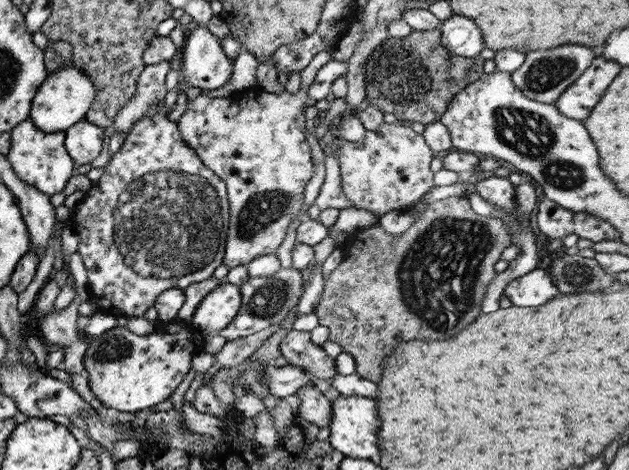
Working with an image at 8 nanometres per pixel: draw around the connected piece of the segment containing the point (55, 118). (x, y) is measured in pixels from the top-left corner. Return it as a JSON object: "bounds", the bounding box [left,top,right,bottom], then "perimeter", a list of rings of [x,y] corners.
{"bounds":[29,66,96,133],"perimeter":[[[75,66],[56,69],[50,72],[46,81],[38,87],[31,103],[29,118],[44,133],[66,131],[72,125],[76,125],[78,121],[85,119],[95,95],[96,87],[84,71],[80,71]]]}

